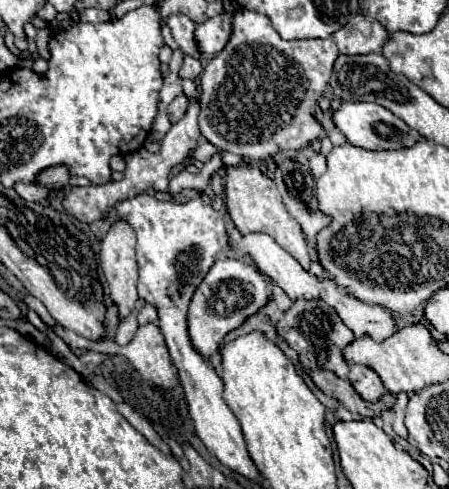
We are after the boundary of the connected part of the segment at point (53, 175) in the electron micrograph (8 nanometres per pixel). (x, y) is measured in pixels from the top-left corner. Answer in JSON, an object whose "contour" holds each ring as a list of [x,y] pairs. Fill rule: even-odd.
{"contour":[[[52,167],[52,169],[42,171],[42,173],[38,175],[36,183],[42,183],[42,185],[46,185],[46,187],[58,187],[58,189],[62,189],[62,187],[66,185],[68,177],[70,177],[70,173],[68,173],[66,167]]]}

